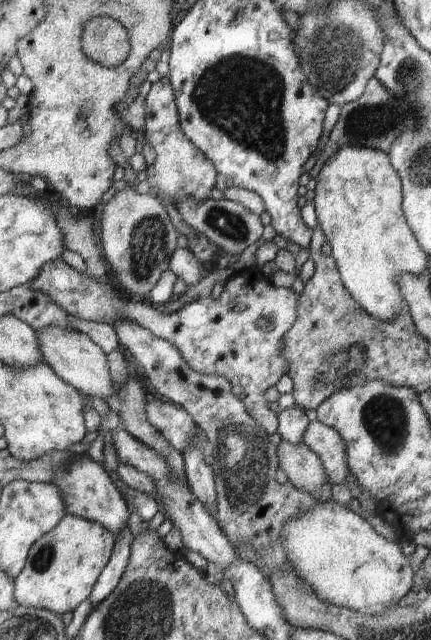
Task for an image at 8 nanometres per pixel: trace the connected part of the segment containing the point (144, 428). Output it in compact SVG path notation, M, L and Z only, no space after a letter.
M129 374L129 378L127 379L127 385L119 392L119 393L113 393L110 396L106 397L106 402L108 403L108 406L111 408L111 410L114 410L114 412L117 412L121 418L121 425L125 431L128 431L136 440L139 440L145 447L148 447L151 450L154 450L154 452L159 456L162 457L169 466L169 476L172 479L175 479L178 483L182 483L185 480L185 466L183 461L183 454L181 452L178 452L169 442L164 438L163 434L160 434L160 432L156 431L155 428L148 422L148 419L145 415L145 402L146 397L144 395L145 390L140 386L142 382L138 381L138 378L131 378L131 374Z

